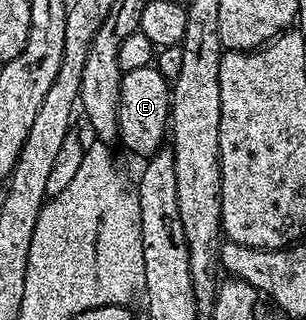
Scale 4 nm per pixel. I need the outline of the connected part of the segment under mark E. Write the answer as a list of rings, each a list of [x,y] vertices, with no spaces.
[[[149,65],[123,74],[119,95],[118,139],[132,154],[149,157],[167,142],[171,90],[171,84],[158,72],[157,66]]]

